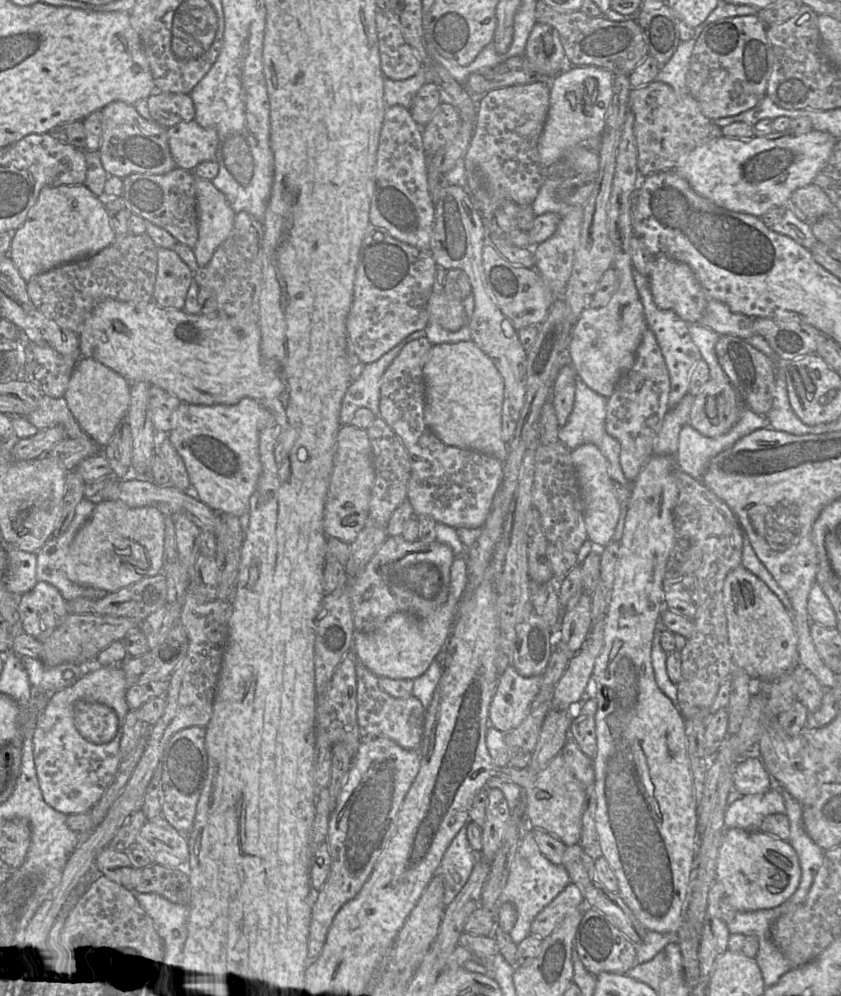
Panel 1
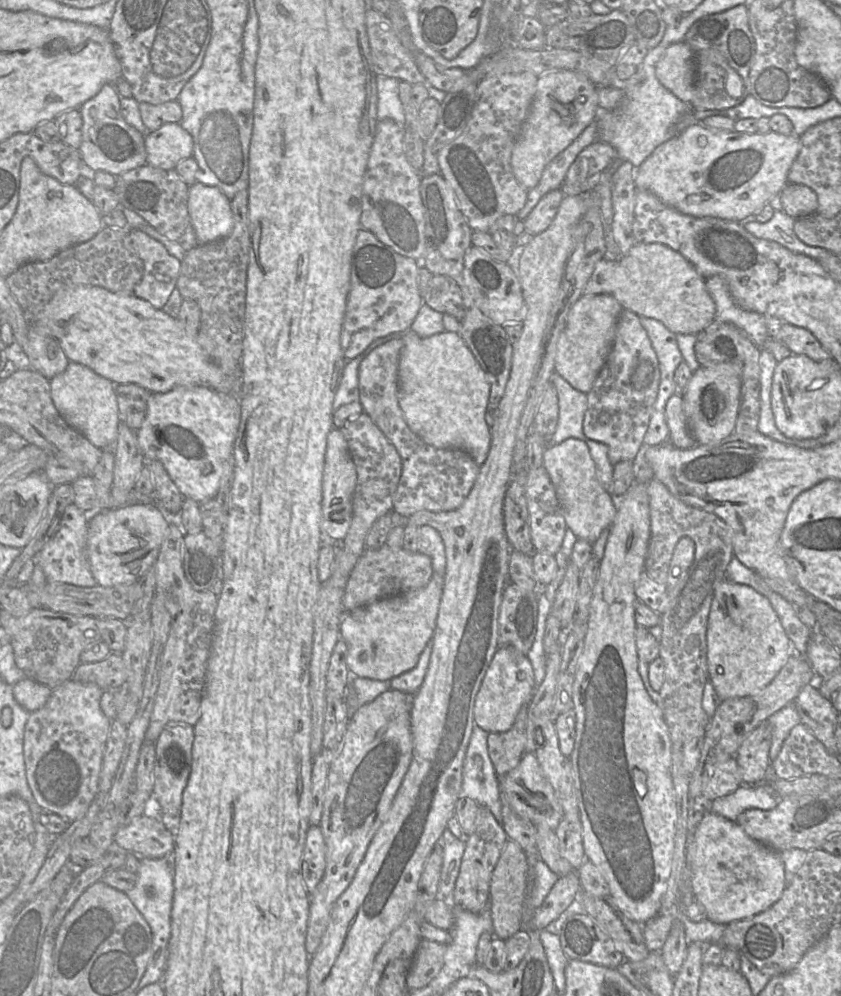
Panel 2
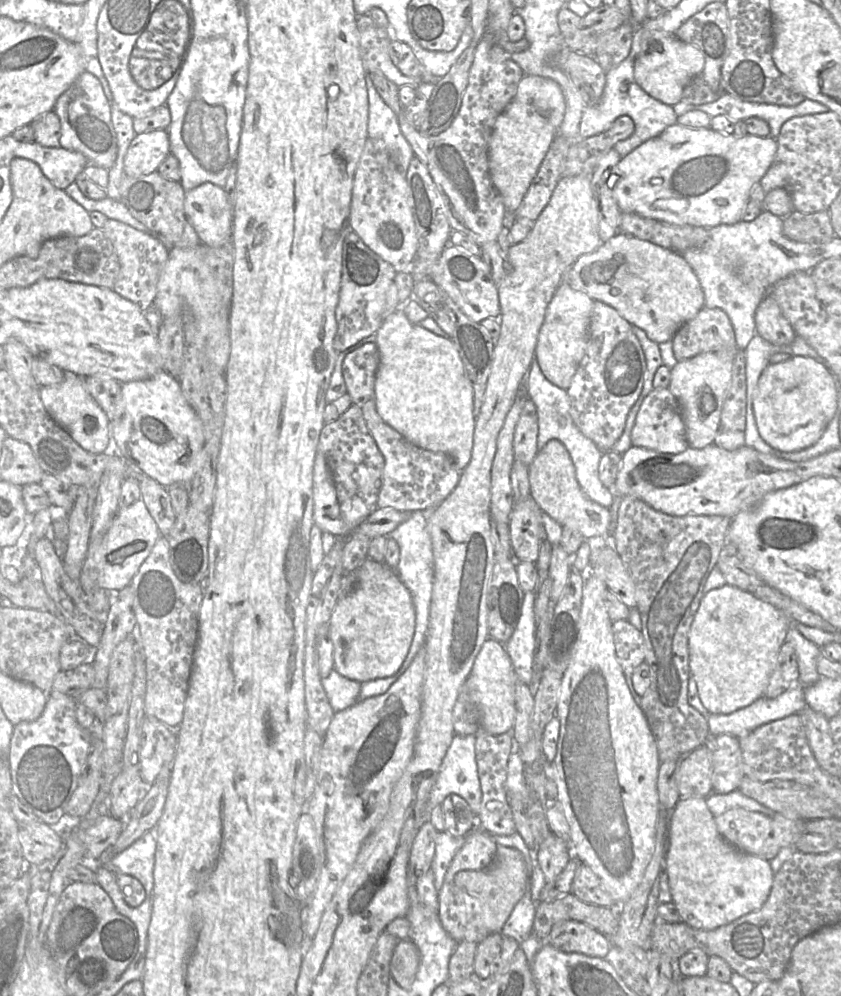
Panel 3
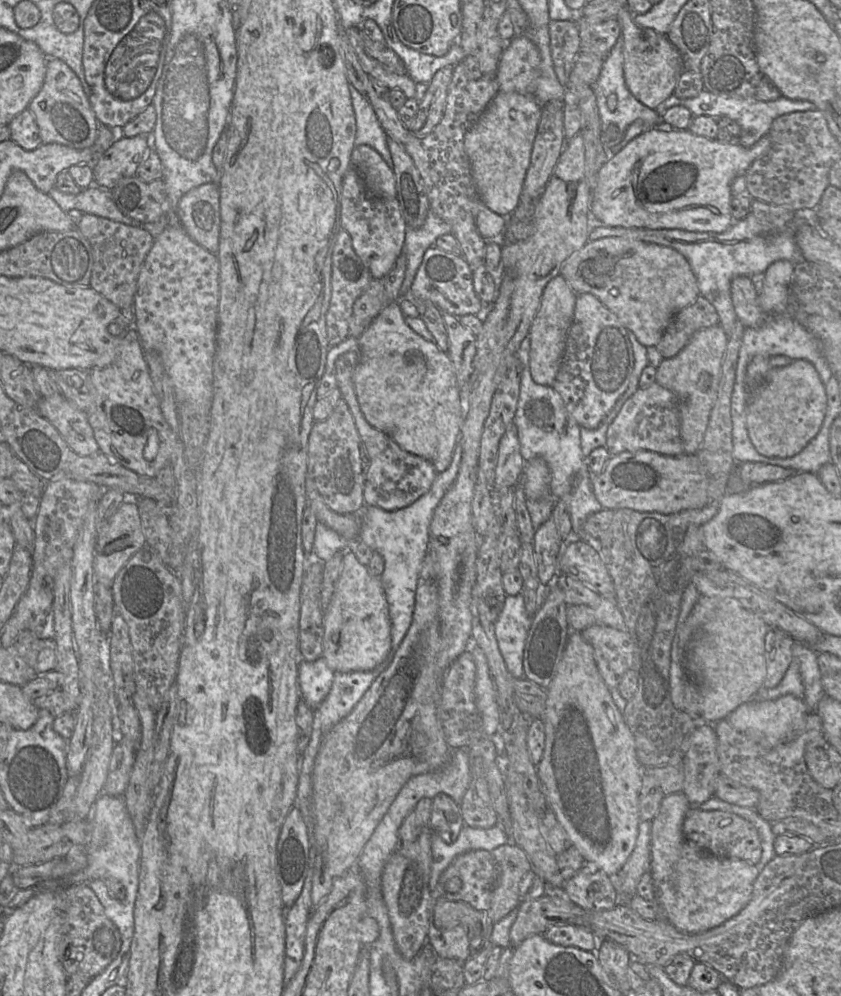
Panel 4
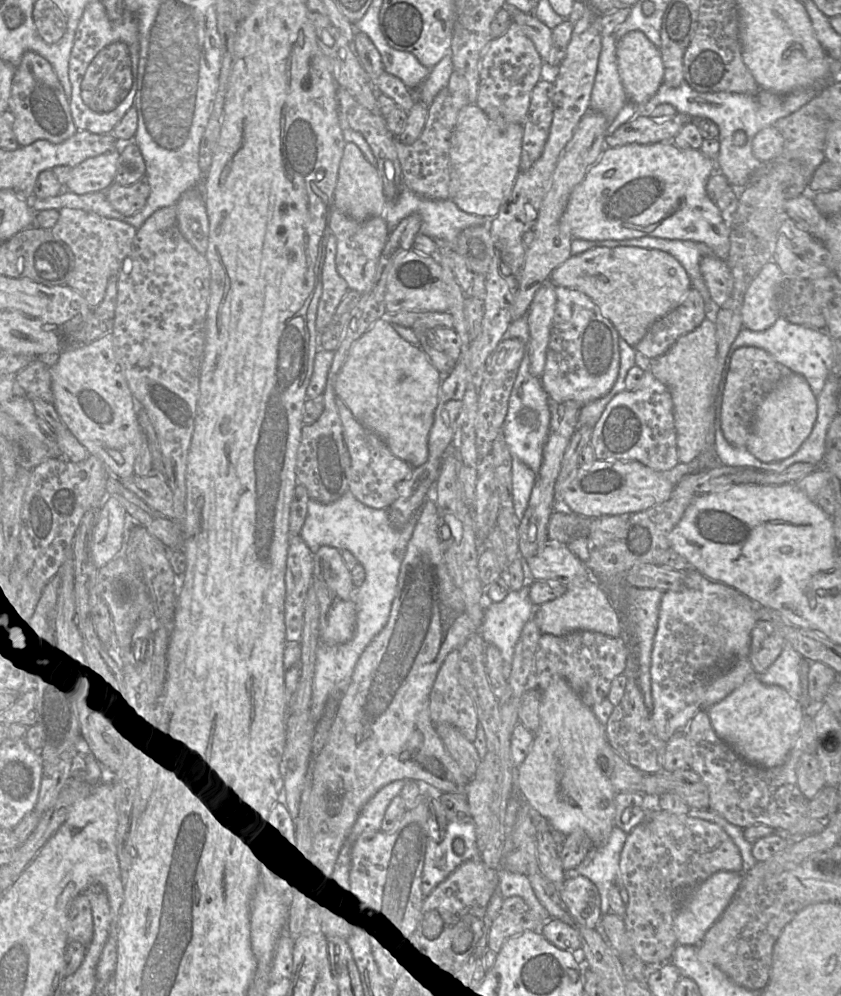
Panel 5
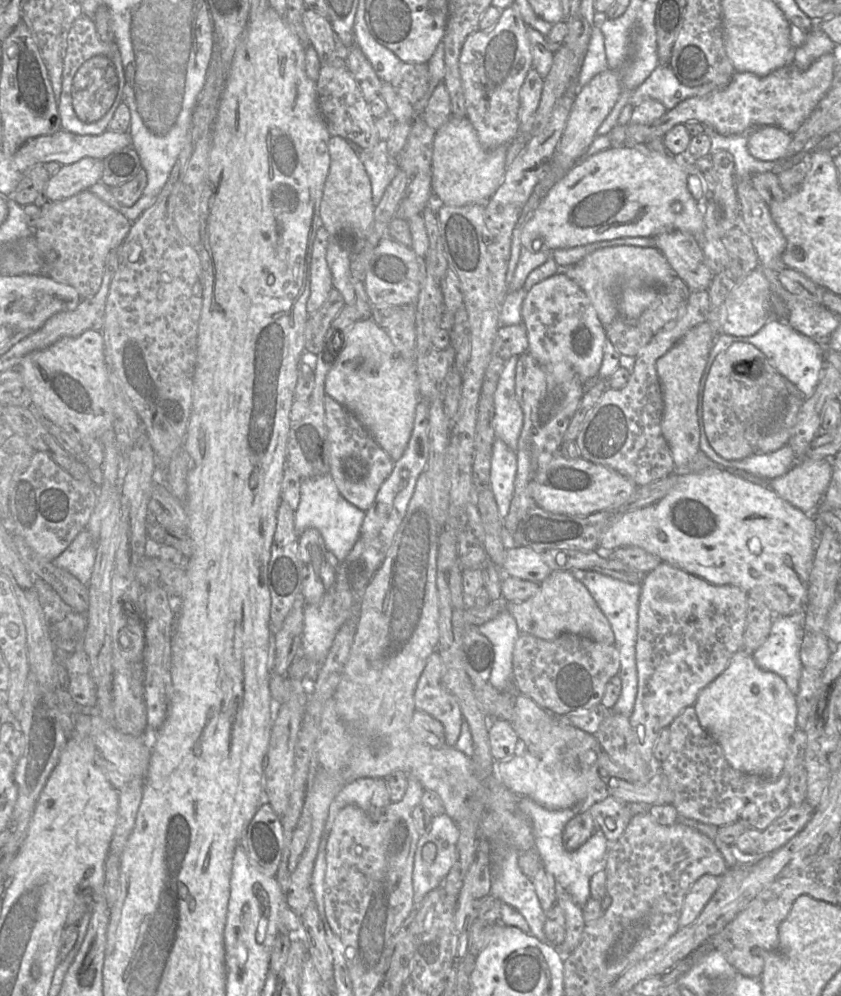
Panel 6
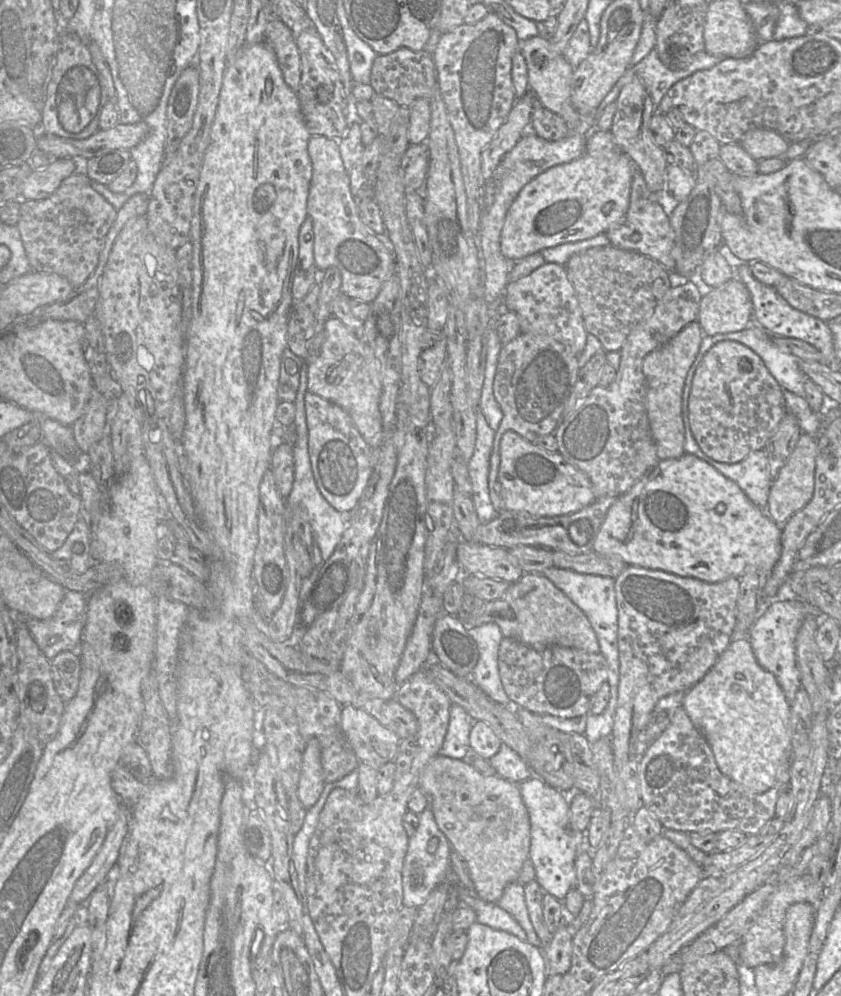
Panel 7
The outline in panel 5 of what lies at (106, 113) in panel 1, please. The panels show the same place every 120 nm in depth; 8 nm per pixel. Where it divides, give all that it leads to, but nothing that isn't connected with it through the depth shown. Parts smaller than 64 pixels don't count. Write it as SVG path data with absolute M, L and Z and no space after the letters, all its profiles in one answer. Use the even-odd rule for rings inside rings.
M26 51L15 66L8 111L14 116L13 132L20 146L37 140L61 143L78 131L71 115L69 98L52 65L33 51Z

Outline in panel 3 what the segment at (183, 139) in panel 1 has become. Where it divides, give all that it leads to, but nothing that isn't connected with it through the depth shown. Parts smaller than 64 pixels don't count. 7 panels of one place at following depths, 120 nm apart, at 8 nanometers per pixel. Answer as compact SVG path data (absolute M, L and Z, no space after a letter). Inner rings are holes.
M166 129L137 134L124 157L124 174L138 177L156 172L168 155L170 143Z

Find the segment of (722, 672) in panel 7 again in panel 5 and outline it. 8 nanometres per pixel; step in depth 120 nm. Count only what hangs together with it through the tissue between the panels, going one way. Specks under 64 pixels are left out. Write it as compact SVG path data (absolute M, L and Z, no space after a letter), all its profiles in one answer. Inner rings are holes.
M756 673L706 712L718 737L745 761L762 768L785 762L806 715L799 700L780 686L762 683Z

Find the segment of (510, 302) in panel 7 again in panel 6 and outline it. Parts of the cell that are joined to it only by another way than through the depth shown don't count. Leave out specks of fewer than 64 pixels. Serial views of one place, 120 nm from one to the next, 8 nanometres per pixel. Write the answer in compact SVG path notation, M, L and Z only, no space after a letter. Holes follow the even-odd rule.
M557 272L526 291L522 325L527 332L530 355L542 366L569 365L586 384L601 368L606 331L584 291L564 273Z

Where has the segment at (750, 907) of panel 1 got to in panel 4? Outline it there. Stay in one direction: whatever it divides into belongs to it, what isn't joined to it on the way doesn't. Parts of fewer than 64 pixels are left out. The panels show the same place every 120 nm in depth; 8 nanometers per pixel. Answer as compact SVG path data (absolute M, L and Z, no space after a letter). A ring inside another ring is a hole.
M674 793L663 798L656 816L651 820L651 874L653 876L653 882L655 886L655 901L658 902L664 909L664 918L671 924L673 924L681 932L688 934L697 934L704 933L721 925L722 923L726 922L727 920L738 914L748 904L753 892L754 882L756 881L760 873L760 869L757 867L756 864L750 864L743 860L720 858L714 856L700 849L695 844L689 842L683 834L683 822L687 812L691 808L693 808L693 806L690 804L687 797L683 793Z

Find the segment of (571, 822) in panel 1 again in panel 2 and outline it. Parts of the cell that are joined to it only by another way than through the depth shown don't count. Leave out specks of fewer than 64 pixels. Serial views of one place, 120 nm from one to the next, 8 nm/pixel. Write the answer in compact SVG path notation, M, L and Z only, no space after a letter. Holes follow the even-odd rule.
M524 752L519 764L497 780L500 783L501 800L519 817L537 826L549 826L551 829L558 827L564 816L563 807L532 753Z

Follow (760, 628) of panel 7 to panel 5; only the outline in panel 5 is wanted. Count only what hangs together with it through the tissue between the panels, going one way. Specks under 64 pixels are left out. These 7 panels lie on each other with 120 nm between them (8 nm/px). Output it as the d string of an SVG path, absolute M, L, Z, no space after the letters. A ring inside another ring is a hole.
M786 642L774 663L765 672L757 675L762 683L780 686L799 700L802 693L800 665L803 659L805 658Z

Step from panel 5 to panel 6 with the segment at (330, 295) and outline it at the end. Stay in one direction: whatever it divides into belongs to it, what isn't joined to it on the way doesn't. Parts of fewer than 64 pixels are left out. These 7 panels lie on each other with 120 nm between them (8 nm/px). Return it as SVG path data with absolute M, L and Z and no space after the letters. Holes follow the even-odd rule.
M324 227L320 228L317 233L315 231L308 269L310 282L310 296L307 302L308 314L315 313L334 289L333 278L326 260L329 240L330 235Z

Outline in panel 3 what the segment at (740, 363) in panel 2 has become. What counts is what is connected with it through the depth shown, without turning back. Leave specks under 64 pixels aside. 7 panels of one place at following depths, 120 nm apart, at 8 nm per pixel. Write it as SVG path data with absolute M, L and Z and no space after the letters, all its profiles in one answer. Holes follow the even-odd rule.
M703 307L692 320L682 325L671 339L672 348L675 358L678 361L684 361L693 358L699 354L715 352L727 347L736 347L737 352L740 350L736 345L735 333L730 319L721 309Z

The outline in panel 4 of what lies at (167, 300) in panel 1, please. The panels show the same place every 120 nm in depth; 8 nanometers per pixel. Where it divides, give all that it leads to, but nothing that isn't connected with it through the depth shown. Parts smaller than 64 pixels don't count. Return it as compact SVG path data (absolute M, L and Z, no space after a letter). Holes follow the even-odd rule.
M81 214L76 219L76 230L87 239L92 249L93 268L89 287L119 308L132 308L138 277L154 237L139 227L91 214Z

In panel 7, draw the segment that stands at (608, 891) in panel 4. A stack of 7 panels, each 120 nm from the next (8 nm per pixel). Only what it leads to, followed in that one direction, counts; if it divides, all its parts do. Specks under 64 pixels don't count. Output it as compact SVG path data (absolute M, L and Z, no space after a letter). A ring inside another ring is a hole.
M562 922L544 948L547 977L564 974L571 965L574 930Z

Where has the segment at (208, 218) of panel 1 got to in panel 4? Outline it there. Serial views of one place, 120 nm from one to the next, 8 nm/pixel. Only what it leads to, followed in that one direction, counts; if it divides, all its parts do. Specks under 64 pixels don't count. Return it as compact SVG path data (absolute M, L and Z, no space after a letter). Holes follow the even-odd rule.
M216 183L186 193L176 207L176 221L195 242L217 254L220 236L220 193Z

